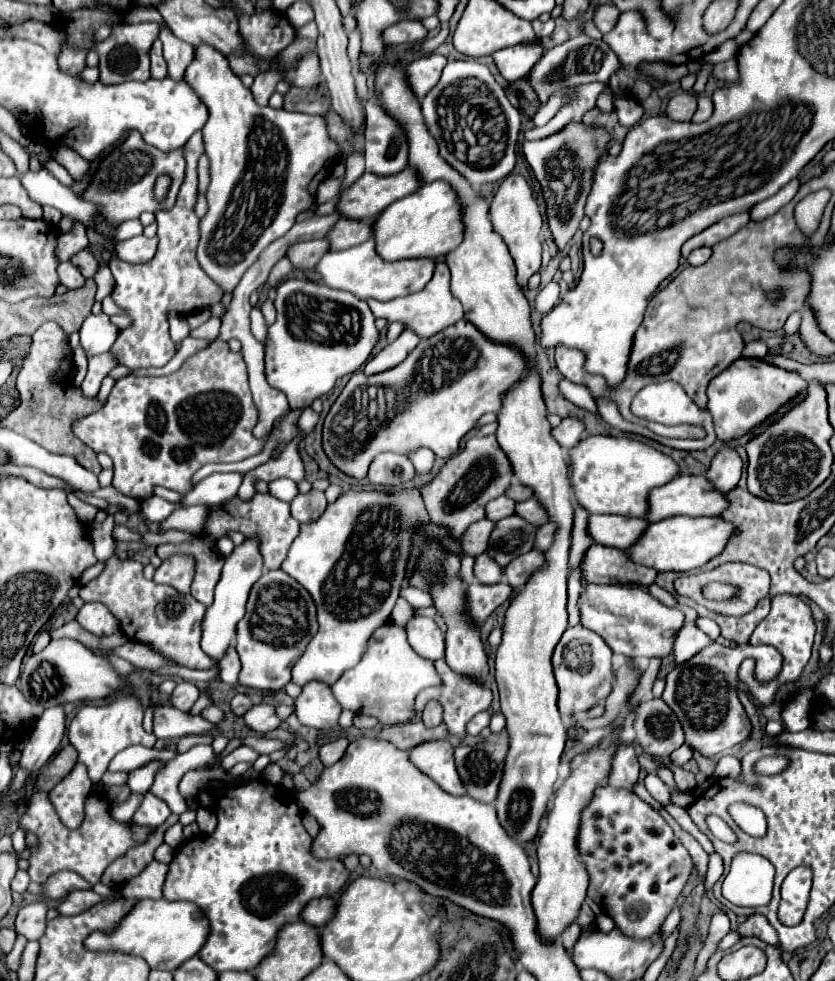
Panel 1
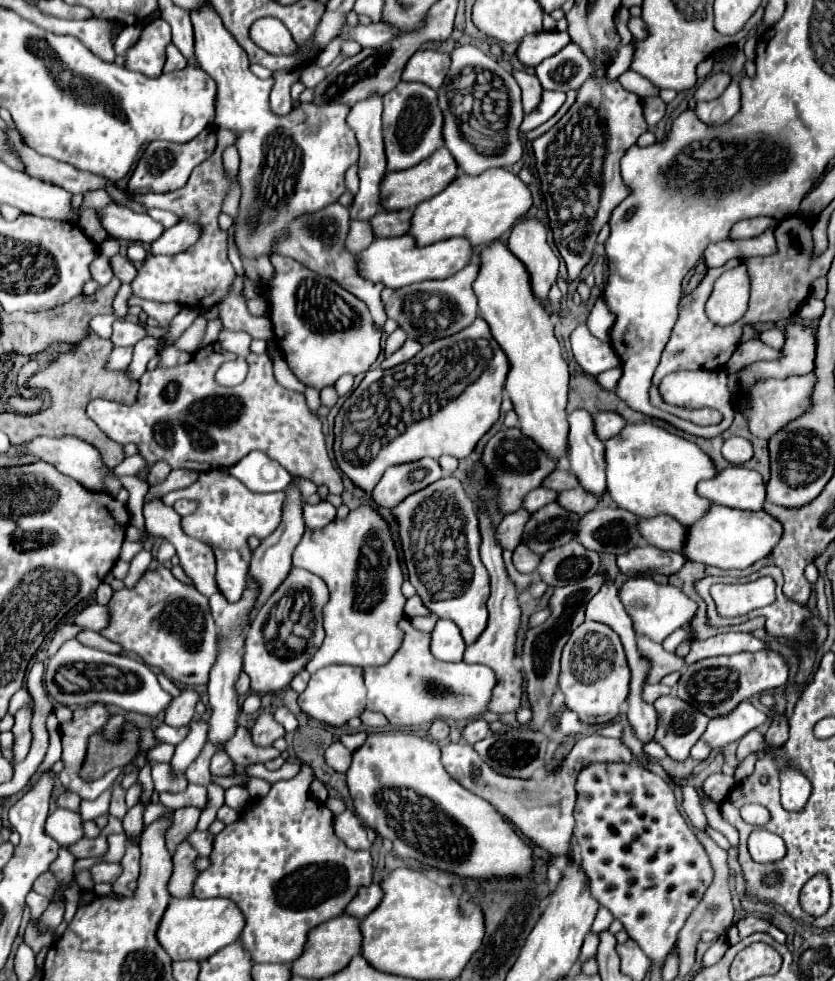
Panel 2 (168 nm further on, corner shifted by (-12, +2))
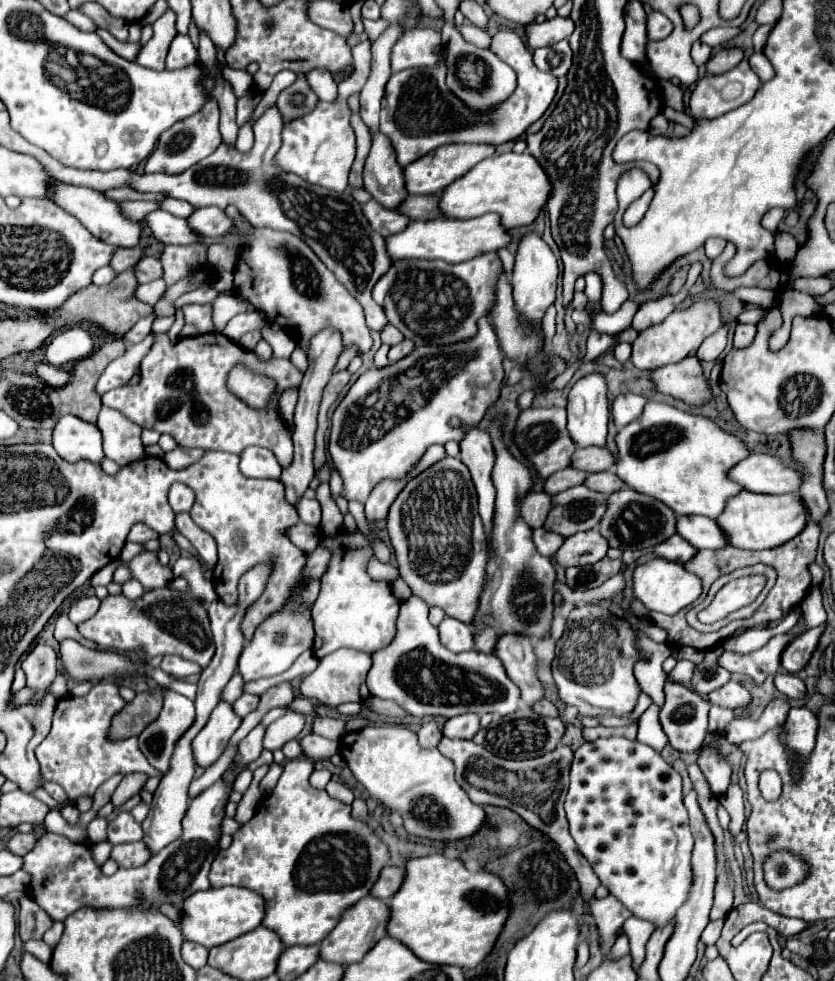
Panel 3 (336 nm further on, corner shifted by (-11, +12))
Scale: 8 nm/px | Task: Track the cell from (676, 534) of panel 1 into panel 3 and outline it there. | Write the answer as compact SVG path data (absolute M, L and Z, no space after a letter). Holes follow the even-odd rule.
M743 490L727 502L727 508L717 522L723 532L727 532L731 546L741 550L763 550L777 548L793 540L793 536L799 536L809 522L809 512L799 494L757 494Z

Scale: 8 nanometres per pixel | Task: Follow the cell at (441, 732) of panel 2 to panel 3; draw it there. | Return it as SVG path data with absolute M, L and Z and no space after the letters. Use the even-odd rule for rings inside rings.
M427 722L417 732L417 738L419 738L419 744L423 748L437 748L439 740L441 740L441 730L439 730L439 726L435 722Z

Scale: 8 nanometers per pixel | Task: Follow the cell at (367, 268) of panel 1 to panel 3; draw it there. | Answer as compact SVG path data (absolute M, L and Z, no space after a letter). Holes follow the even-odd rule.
M485 214L481 218L471 220L451 220L437 218L427 222L411 222L403 232L385 238L387 254L391 260L405 258L421 258L421 260L447 260L451 264L459 264L463 260L471 260L485 252L497 252L513 242L513 234L499 224L499 216Z

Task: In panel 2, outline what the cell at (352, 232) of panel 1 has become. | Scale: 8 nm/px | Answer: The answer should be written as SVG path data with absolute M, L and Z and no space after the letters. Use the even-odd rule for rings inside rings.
M398 210L398 212L378 212L374 214L368 224L372 226L372 234L376 238L386 238L386 236L402 236L408 232L410 226L410 210Z

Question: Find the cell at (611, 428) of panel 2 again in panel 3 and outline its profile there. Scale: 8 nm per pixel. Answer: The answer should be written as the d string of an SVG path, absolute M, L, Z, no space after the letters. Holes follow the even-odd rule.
M621 394L621 396L617 396L615 402L613 402L613 410L611 410L615 426L623 428L631 420L637 420L641 416L645 404L647 404L647 398L639 396L639 394Z

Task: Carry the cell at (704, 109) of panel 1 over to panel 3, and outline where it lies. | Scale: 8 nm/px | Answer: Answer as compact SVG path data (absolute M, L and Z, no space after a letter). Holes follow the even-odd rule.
M745 58L741 64L737 64L733 70L723 72L723 74L719 74L719 76L705 72L705 76L697 82L695 90L691 92L691 100L689 100L691 116L695 116L695 118L707 118L707 120L719 118L719 116L727 114L729 110L735 110L735 108L743 106L745 102L749 102L749 100L755 96L755 92L759 90L759 84L761 84L761 80L759 80L759 76L751 70L747 58Z

